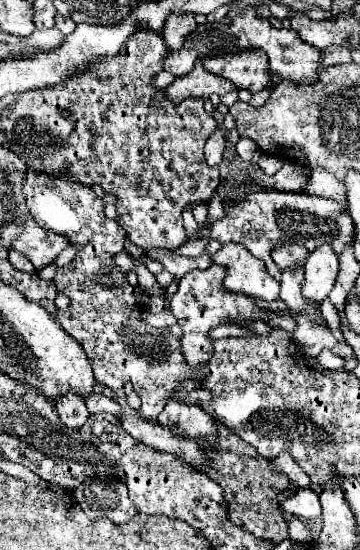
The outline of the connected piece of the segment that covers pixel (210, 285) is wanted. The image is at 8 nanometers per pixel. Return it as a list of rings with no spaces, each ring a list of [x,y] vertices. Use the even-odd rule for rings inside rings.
[[[211,265],[207,271],[189,271],[187,275],[181,277],[177,293],[171,297],[169,309],[177,317],[177,323],[183,329],[183,355],[189,365],[199,365],[205,363],[211,357],[211,339],[207,337],[209,329],[229,323],[227,317],[247,317],[247,319],[259,319],[261,315],[271,315],[271,311],[259,309],[253,299],[239,295],[239,293],[225,293],[223,291],[223,277],[225,277],[225,267],[221,265]]]

